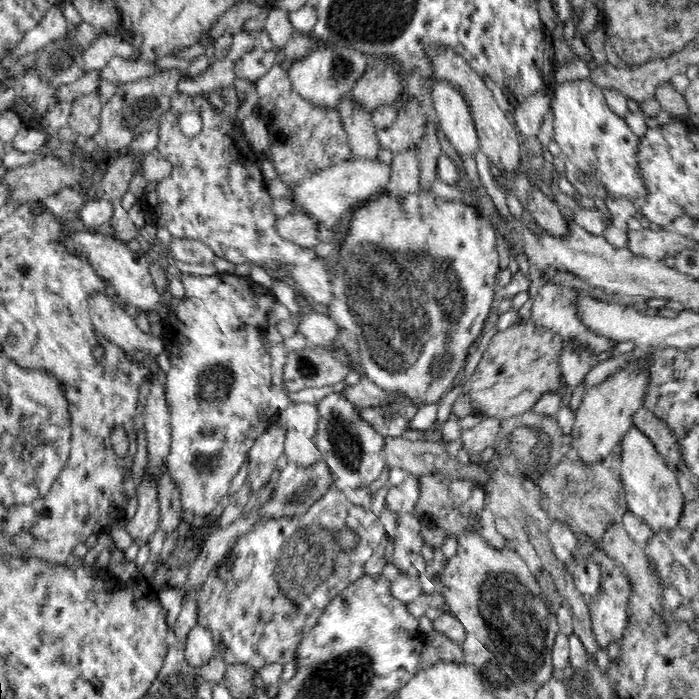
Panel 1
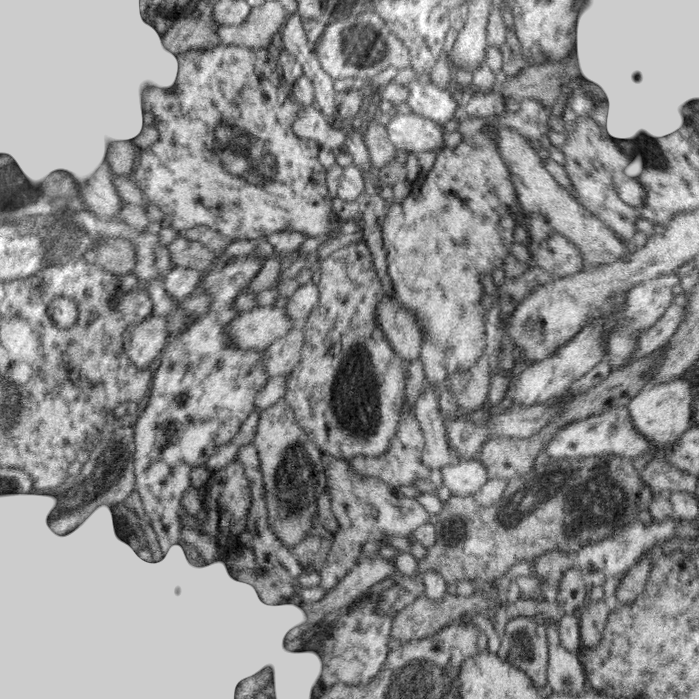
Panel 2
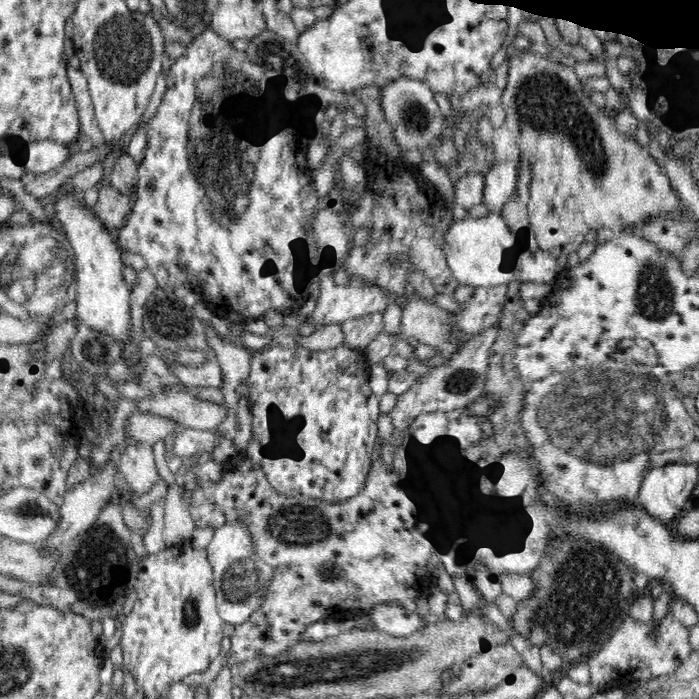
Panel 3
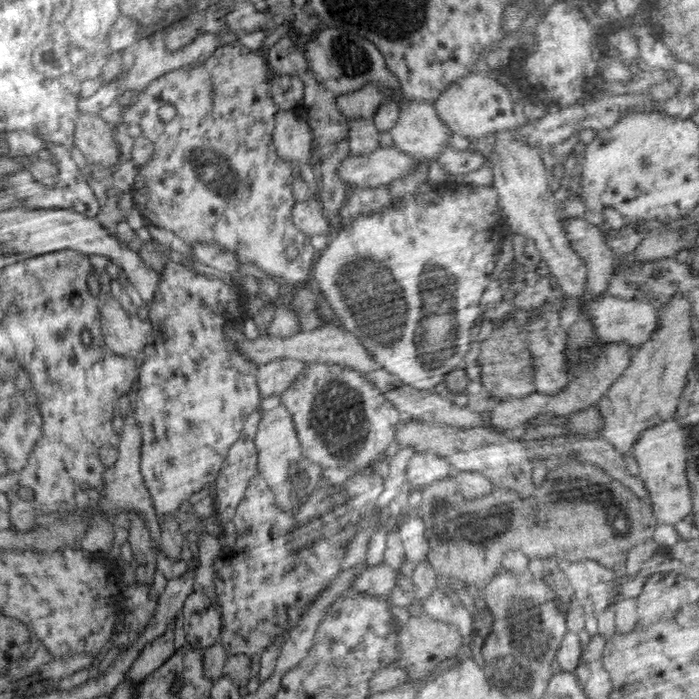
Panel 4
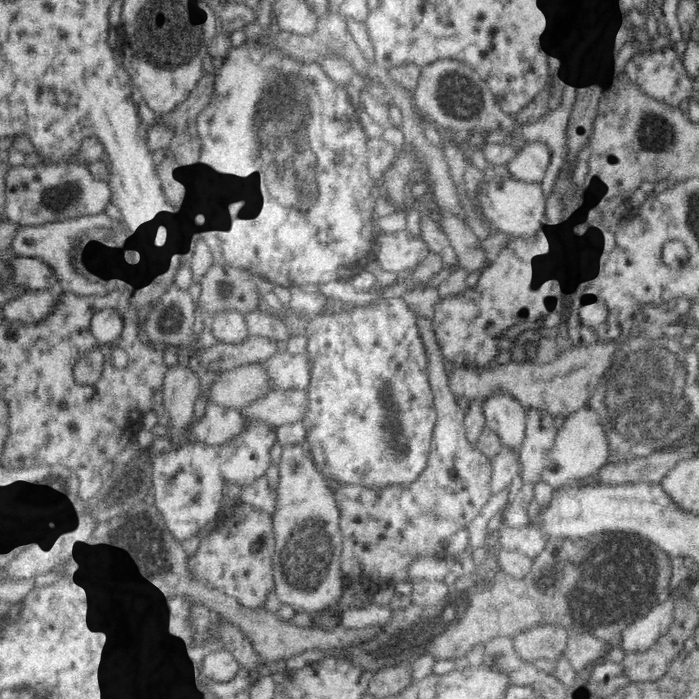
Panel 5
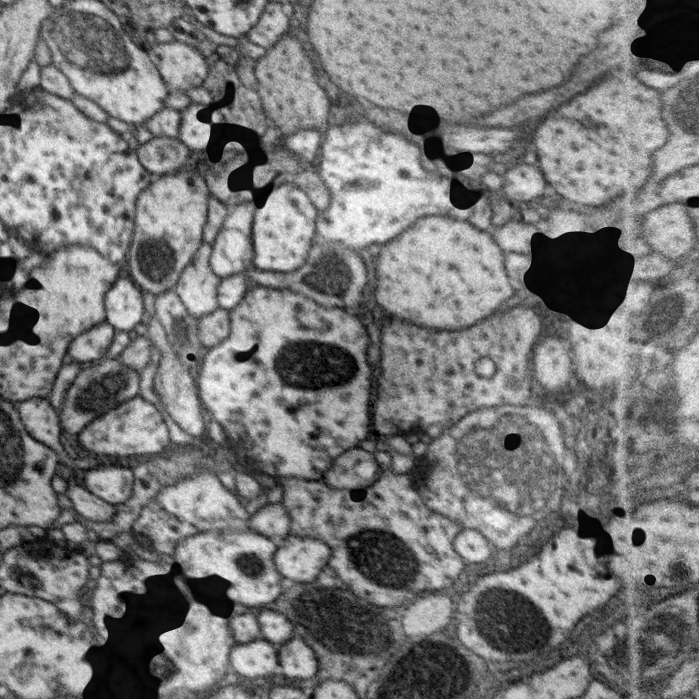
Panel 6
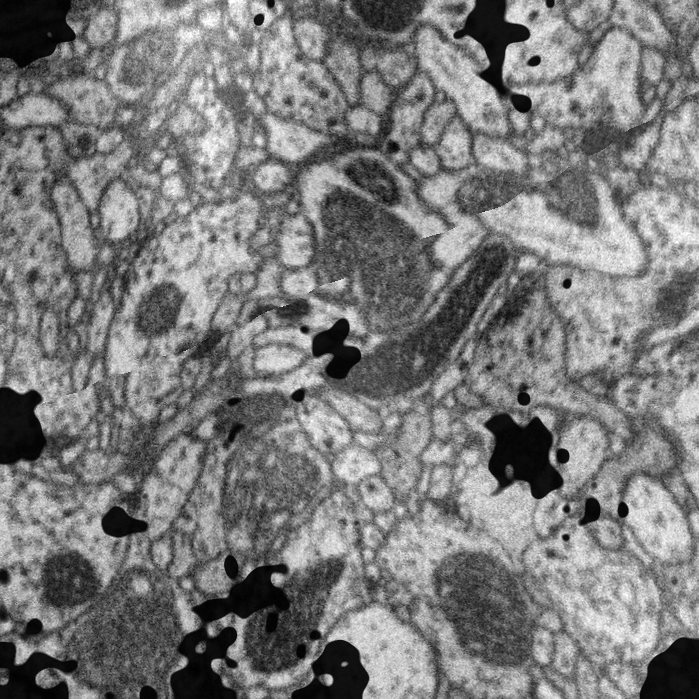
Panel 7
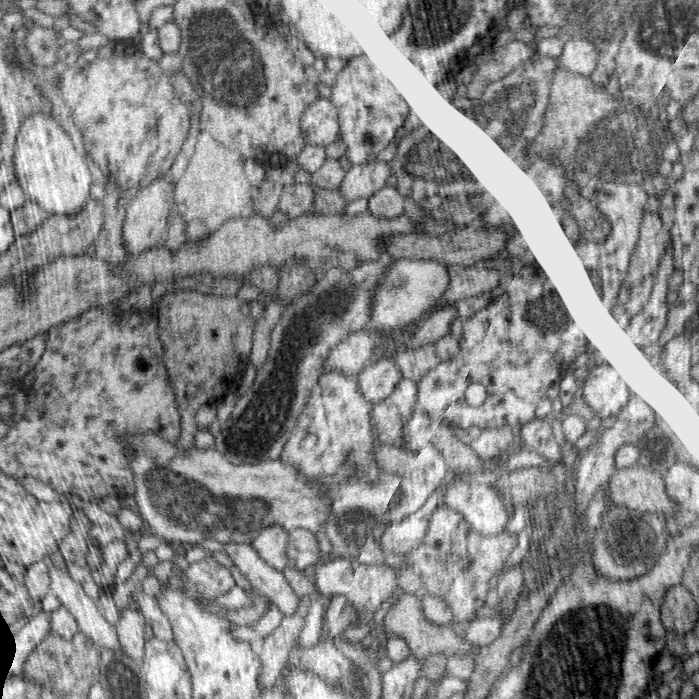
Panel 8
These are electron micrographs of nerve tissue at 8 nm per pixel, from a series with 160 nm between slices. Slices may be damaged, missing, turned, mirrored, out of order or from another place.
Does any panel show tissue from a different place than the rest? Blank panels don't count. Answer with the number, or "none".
6

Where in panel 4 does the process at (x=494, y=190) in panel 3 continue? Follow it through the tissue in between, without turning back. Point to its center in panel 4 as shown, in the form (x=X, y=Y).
(x=421, y=133)

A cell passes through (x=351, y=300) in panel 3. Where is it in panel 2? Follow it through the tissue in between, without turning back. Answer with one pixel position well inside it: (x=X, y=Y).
(x=351, y=186)

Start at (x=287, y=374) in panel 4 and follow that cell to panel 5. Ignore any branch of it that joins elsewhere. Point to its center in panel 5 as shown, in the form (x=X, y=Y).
(x=282, y=407)

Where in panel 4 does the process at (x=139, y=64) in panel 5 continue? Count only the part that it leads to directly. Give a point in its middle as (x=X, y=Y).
(x=95, y=6)

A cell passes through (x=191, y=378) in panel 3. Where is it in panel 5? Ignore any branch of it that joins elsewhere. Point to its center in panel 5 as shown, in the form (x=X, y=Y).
(x=230, y=327)

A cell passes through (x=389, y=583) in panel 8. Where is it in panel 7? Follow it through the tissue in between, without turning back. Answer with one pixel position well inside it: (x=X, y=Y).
(x=376, y=96)

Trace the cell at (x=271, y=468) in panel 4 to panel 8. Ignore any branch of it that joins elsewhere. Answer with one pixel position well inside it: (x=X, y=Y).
(x=410, y=284)

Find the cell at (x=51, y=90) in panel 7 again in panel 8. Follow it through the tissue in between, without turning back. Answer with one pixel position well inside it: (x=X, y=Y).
(x=637, y=488)

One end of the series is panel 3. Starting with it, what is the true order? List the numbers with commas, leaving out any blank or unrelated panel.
3, 5, 2, 4, 1, 7, 8

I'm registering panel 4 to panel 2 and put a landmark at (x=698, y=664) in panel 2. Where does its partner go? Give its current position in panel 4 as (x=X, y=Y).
(x=695, y=685)

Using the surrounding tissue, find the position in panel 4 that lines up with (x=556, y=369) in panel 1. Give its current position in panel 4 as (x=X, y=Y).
(x=563, y=362)

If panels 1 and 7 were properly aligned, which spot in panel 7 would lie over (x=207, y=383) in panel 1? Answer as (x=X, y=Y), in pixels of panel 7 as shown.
(x=143, y=321)

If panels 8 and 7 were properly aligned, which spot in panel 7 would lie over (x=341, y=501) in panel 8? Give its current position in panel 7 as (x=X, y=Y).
(x=375, y=196)

